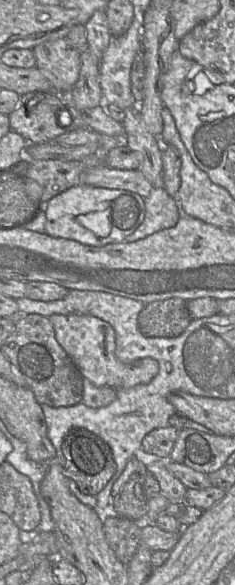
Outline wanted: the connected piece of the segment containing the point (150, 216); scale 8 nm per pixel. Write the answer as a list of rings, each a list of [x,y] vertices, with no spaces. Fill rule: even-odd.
[[[154,187],[150,195],[144,198],[145,217],[139,227],[124,242],[134,242],[155,232],[174,227],[179,218],[178,209],[164,187]]]

